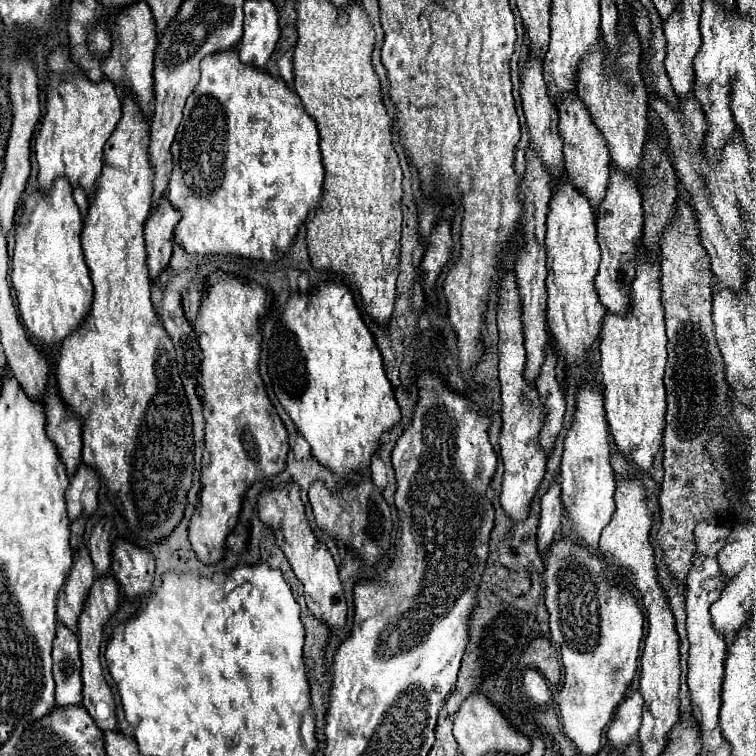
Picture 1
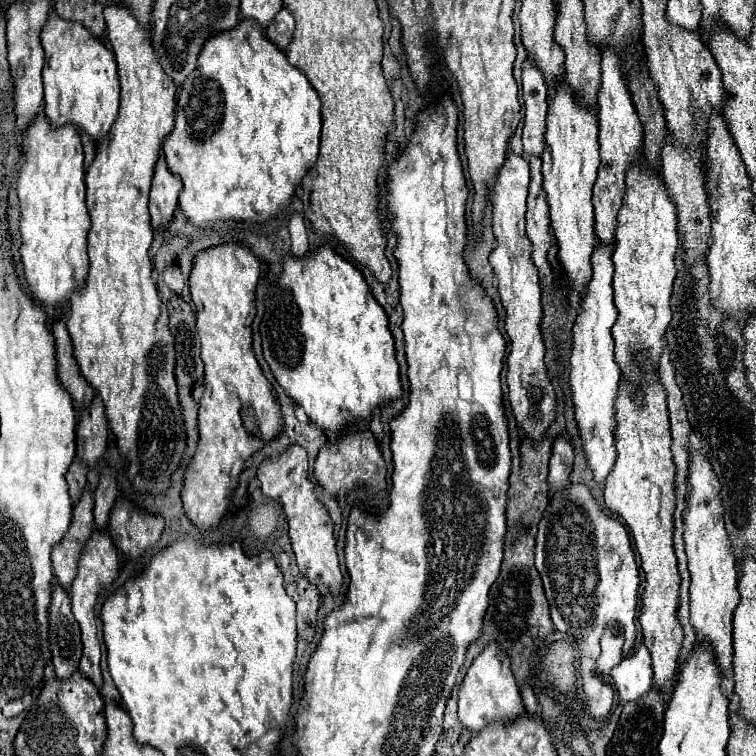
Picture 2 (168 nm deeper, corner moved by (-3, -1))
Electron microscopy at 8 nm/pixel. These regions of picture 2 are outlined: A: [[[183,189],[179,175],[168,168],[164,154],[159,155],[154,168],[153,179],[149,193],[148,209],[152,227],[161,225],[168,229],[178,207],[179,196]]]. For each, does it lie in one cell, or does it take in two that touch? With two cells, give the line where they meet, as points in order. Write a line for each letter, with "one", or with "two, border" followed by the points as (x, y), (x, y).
A: one

